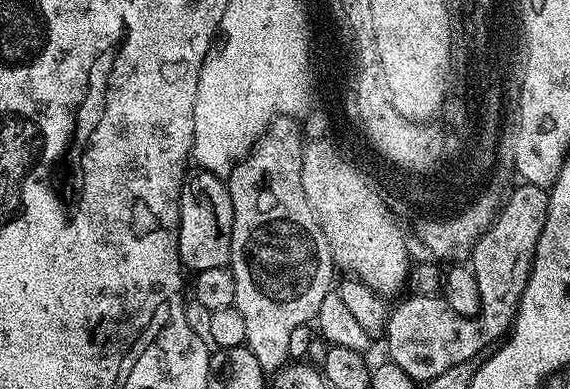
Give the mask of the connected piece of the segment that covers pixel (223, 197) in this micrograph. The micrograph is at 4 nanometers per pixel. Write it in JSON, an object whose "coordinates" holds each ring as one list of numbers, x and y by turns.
{"coordinates":[[201,168,192,170,183,177,178,191,178,255,187,271,197,272,229,263,234,205,229,185,219,175]]}

